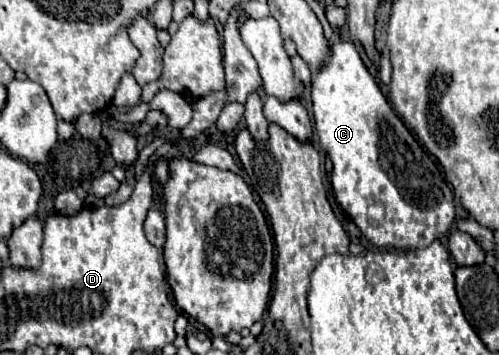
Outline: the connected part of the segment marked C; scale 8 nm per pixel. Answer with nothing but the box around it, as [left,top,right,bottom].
[311,40,455,250]

